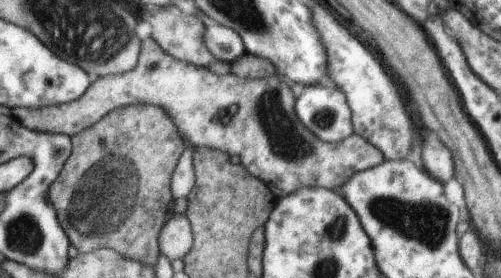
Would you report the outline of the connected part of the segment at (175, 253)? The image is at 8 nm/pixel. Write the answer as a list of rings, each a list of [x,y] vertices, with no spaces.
[[[174,212],[160,237],[160,249],[169,261],[184,259],[193,247],[193,228],[187,215]]]

